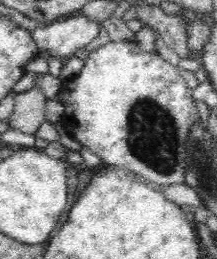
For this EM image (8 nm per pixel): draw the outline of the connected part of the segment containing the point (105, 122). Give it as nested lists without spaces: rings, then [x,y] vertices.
[[[110,41],[84,56],[84,67],[78,75],[69,81],[65,81],[61,92],[56,99],[64,106],[64,113],[60,119],[68,129],[72,138],[75,138],[82,146],[88,147],[90,151],[102,159],[102,164],[121,166],[122,168],[134,171],[140,177],[145,177],[150,185],[178,185],[184,183],[184,171],[186,167],[186,139],[196,121],[200,121],[196,102],[192,98],[192,89],[188,87],[181,75],[182,69],[170,65],[162,55],[154,55],[154,51],[142,51],[137,42]]]

